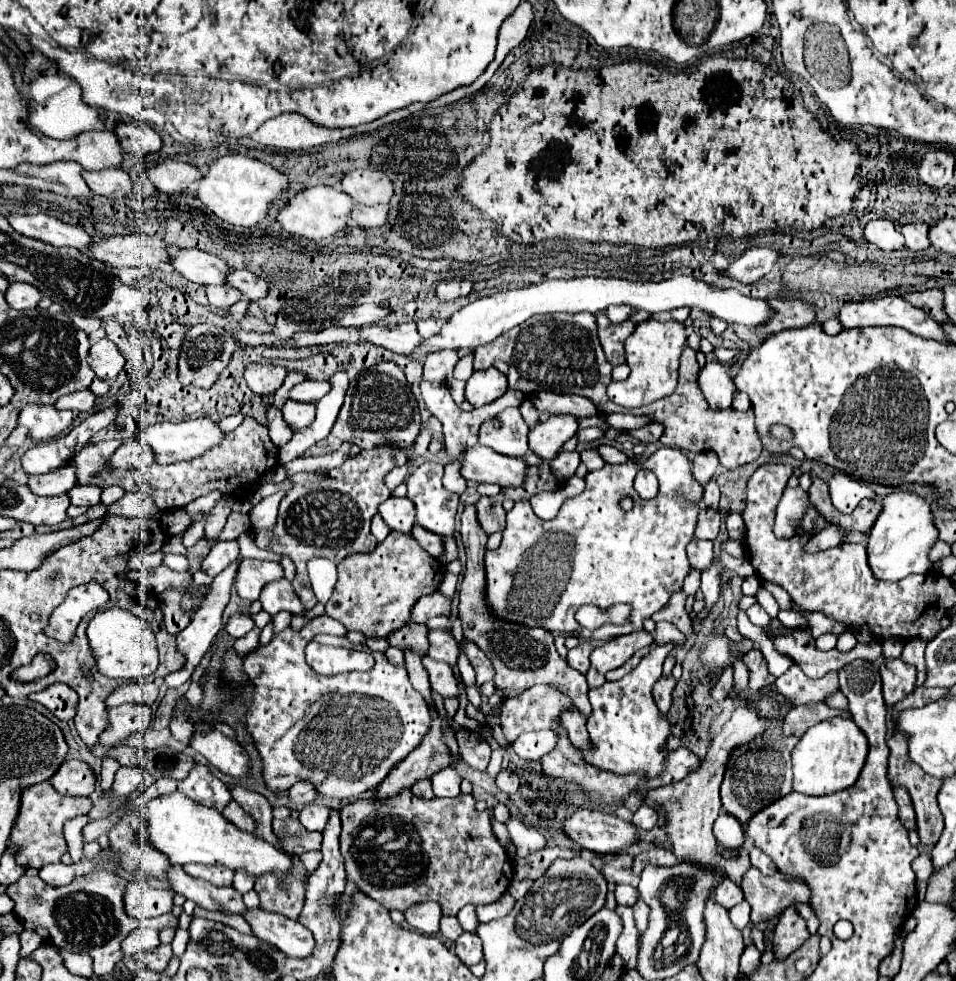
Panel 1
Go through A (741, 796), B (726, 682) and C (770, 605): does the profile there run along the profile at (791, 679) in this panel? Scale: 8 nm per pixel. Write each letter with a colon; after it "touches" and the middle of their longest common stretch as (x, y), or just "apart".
A: touches (783, 694)
B: apart
C: apart

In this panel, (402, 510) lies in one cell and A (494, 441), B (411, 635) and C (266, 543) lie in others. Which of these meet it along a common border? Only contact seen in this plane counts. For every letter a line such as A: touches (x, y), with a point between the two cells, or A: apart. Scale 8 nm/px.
A: apart
B: apart
C: touches (382, 502)

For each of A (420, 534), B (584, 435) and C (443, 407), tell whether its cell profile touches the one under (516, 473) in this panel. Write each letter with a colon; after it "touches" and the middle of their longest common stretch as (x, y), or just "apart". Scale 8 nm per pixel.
A: apart
B: apart
C: touches (466, 448)

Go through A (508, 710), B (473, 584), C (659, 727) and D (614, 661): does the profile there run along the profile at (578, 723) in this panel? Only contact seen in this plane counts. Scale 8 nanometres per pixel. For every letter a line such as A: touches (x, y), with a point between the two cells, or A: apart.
A: touches (563, 711)
B: touches (580, 711)
C: touches (588, 736)
D: apart

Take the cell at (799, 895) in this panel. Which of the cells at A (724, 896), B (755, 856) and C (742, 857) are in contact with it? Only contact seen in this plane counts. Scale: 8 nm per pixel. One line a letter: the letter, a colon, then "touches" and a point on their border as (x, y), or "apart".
A: touches (742, 891)
B: touches (762, 872)
C: touches (743, 873)

